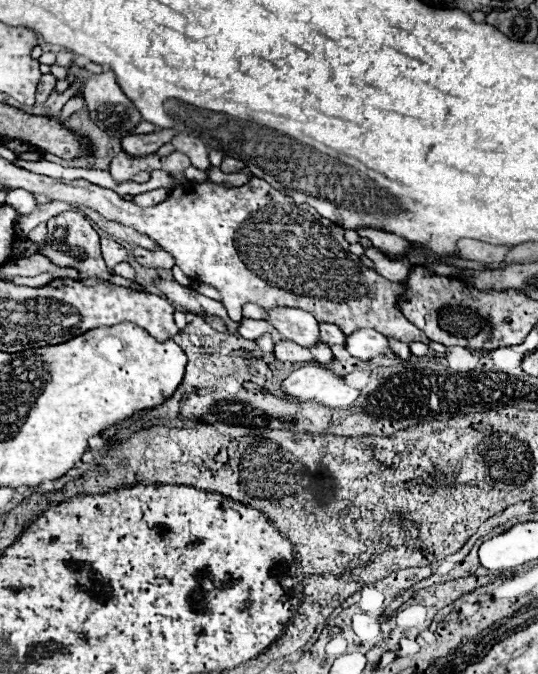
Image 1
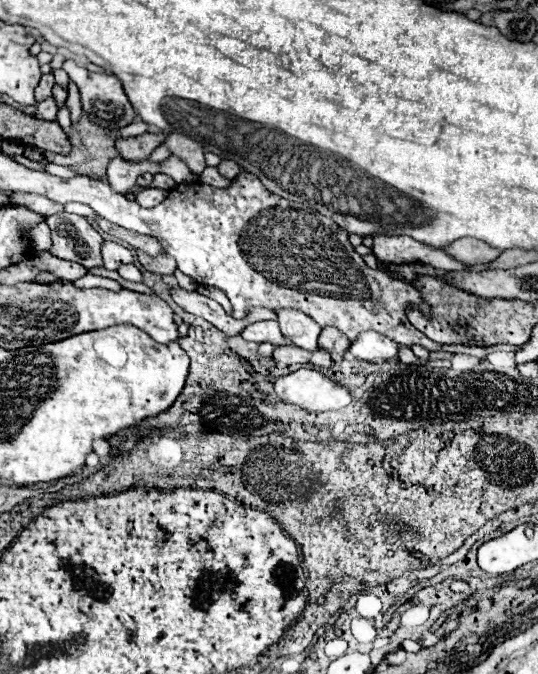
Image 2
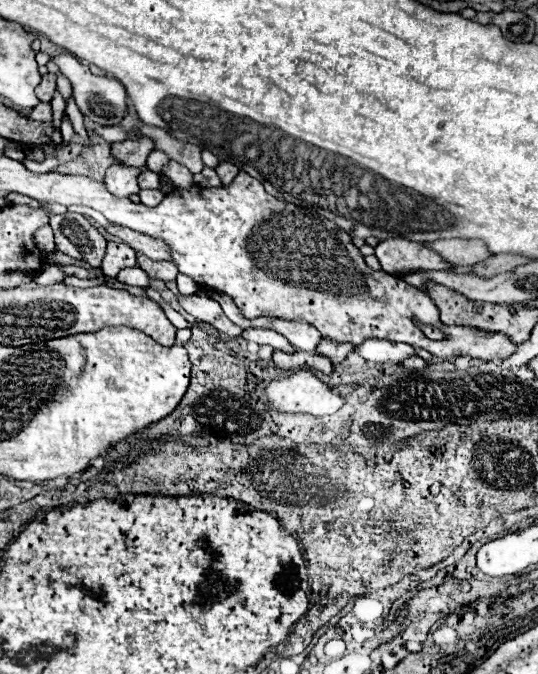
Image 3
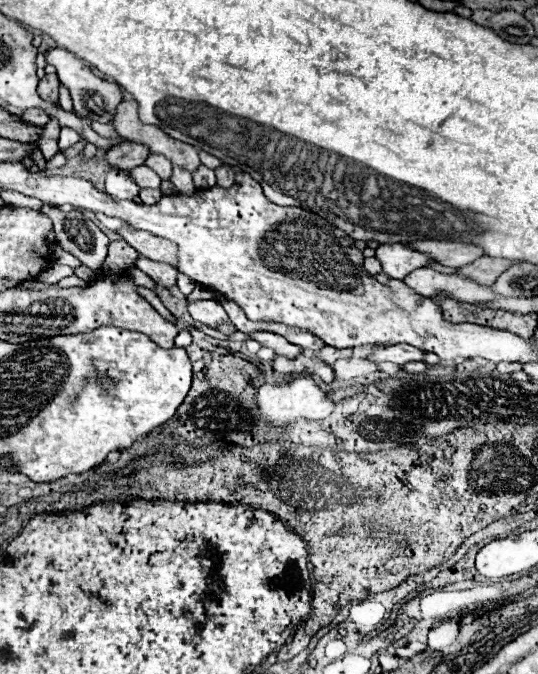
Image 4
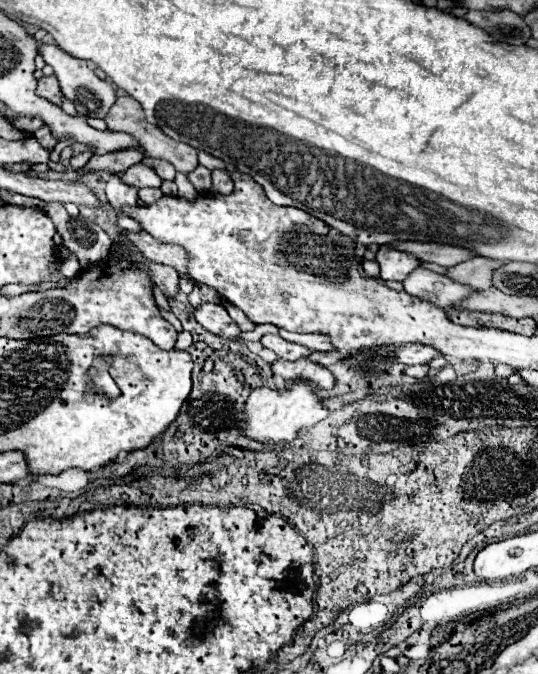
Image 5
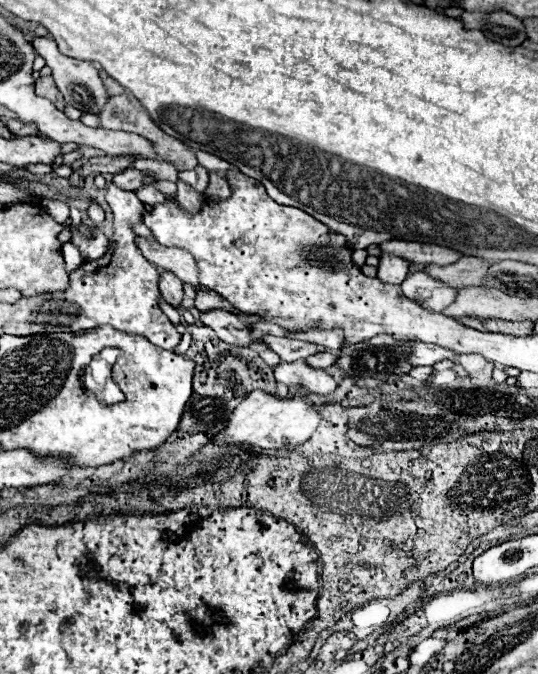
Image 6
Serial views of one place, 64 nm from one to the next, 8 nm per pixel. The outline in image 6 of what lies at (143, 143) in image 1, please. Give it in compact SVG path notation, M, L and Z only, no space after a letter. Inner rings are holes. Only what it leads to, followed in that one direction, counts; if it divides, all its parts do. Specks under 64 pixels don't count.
M96 156L84 162L84 166L77 171L74 171L69 180L73 186L82 186L82 180L92 174L118 174L122 170L126 170L130 164L134 162L132 156Z

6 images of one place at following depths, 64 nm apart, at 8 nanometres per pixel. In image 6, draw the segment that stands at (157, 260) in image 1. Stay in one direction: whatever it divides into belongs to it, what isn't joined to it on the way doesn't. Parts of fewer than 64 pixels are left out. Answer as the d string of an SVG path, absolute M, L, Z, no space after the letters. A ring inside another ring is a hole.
M164 272L160 274L160 292L162 298L170 304L170 306L180 306L182 298L184 298L184 290L182 290L182 282L172 274L172 272Z

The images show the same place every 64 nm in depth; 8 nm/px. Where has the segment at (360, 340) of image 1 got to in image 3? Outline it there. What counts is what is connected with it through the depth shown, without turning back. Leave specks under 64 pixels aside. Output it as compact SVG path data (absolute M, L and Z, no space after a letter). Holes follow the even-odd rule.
M366 340L364 344L356 346L356 352L368 360L368 362L376 362L376 364L400 364L402 360L416 356L416 350L410 348L408 344L390 344L388 340Z

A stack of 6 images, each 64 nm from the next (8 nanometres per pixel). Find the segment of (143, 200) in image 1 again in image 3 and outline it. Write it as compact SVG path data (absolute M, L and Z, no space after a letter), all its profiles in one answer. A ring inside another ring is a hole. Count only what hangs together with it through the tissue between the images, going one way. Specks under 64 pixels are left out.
M140 190L140 202L144 206L156 206L156 204L162 202L164 196L166 194L162 194L160 190Z

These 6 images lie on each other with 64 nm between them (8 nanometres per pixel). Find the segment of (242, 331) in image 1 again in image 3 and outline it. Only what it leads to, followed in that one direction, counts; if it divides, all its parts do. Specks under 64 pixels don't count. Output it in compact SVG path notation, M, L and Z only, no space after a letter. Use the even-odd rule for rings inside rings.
M252 328L252 330L244 330L244 332L242 332L242 338L248 340L248 342L274 346L274 350L296 352L296 348L294 348L286 338L282 338L278 332L274 332L274 330L258 330L258 328Z

